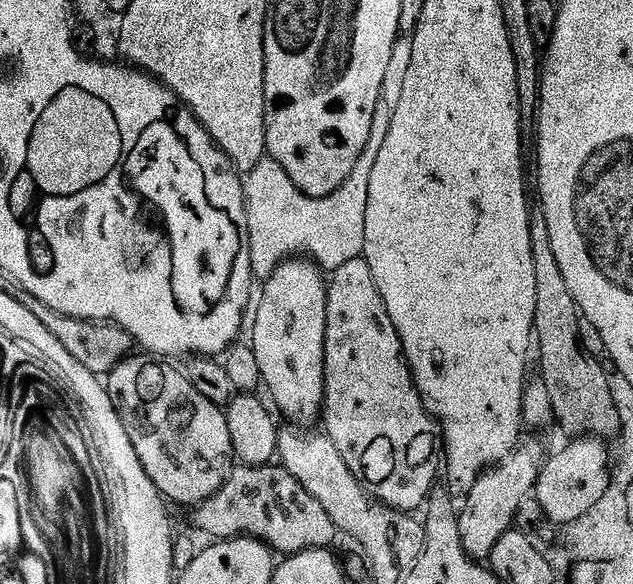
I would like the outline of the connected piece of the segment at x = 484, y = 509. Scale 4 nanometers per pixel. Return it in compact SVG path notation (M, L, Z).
M521 442L503 461L480 475L467 495L463 496L462 506L458 511L458 533L462 537L466 553L473 561L487 560L494 545L502 541L506 532L513 530L515 523L512 522L515 519L517 522L525 501L536 490L536 482L544 467L545 458L546 451L538 444Z

